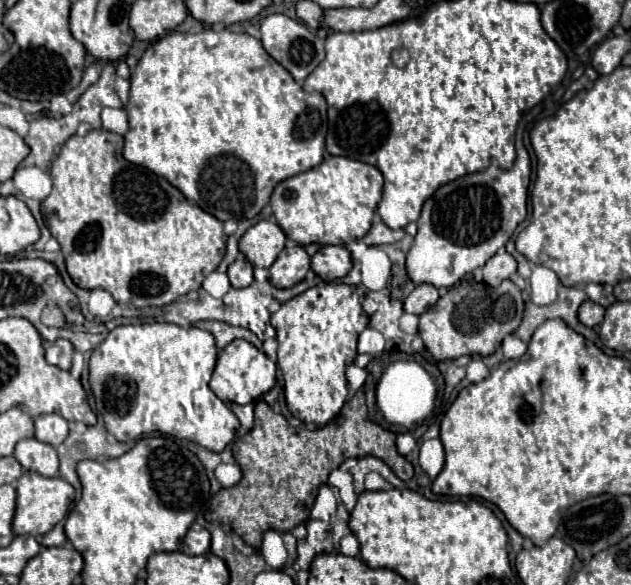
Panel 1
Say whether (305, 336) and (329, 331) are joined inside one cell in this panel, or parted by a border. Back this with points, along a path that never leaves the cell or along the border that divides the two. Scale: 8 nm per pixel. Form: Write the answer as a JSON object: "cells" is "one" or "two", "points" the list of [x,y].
{"cells":"one","points":[[319,342]]}

